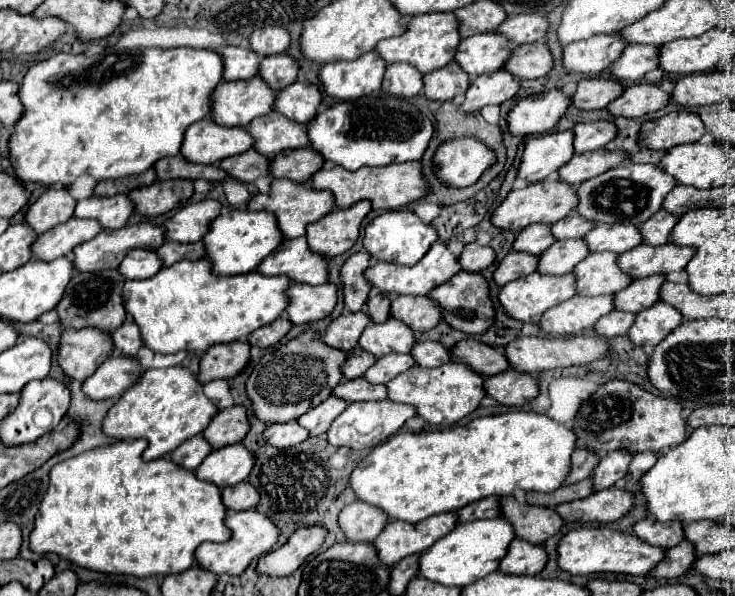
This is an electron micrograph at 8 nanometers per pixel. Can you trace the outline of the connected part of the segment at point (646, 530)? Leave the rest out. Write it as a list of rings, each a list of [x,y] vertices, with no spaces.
[[[643,519],[633,527],[633,535],[653,547],[675,547],[683,541],[681,535],[683,523],[653,523],[653,519]]]

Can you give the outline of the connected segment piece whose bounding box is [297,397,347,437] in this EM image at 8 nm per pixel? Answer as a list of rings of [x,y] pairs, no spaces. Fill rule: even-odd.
[[[325,399],[319,407],[309,409],[305,415],[301,415],[297,419],[297,423],[301,427],[305,427],[309,431],[309,437],[317,437],[321,433],[325,433],[329,429],[329,425],[333,423],[333,419],[345,409],[347,405],[343,403],[343,399]]]

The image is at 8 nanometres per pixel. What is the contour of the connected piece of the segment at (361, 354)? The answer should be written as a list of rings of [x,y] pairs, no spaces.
[[[355,347],[353,351],[347,353],[347,359],[341,365],[341,371],[347,379],[357,379],[357,377],[363,377],[363,371],[369,369],[373,363],[375,363],[375,359],[369,353]]]

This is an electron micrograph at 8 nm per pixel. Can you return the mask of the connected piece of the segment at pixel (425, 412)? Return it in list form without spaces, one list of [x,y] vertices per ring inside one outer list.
[[[453,361],[435,369],[423,369],[413,365],[409,371],[385,383],[385,387],[387,387],[387,399],[395,403],[413,405],[421,419],[425,419],[431,425],[443,425],[443,427],[449,427],[467,417],[469,413],[473,413],[479,401],[485,397],[483,377],[465,367],[463,363],[453,363]]]

